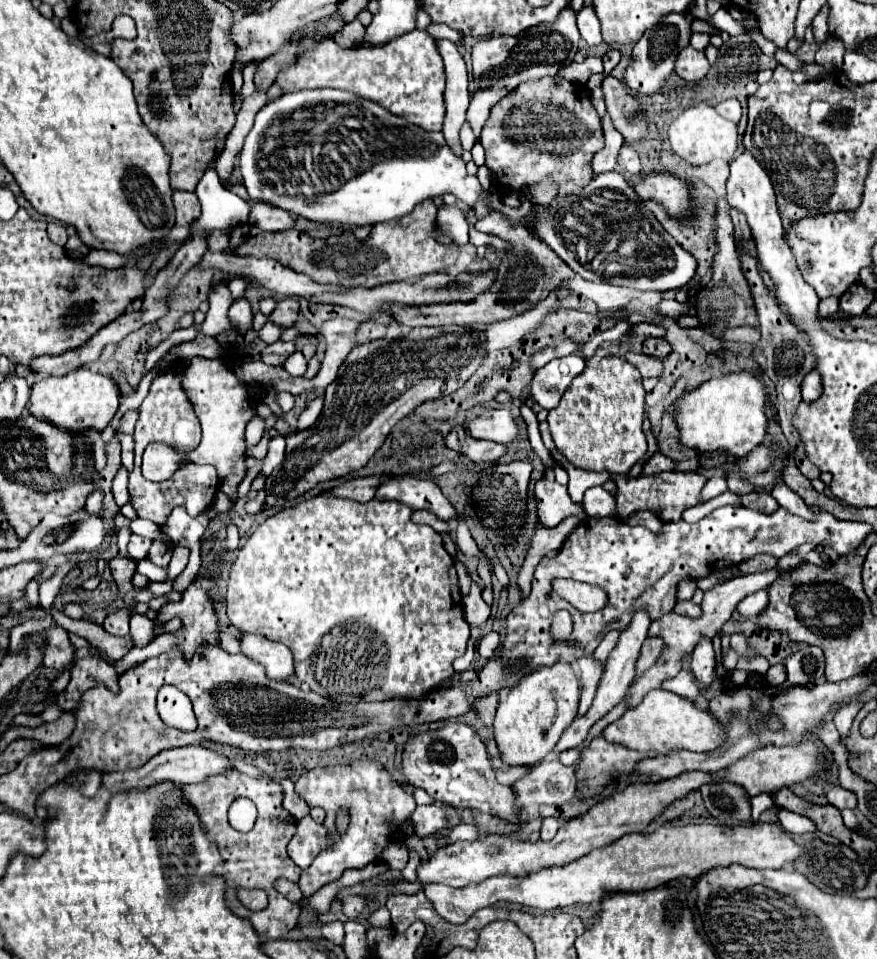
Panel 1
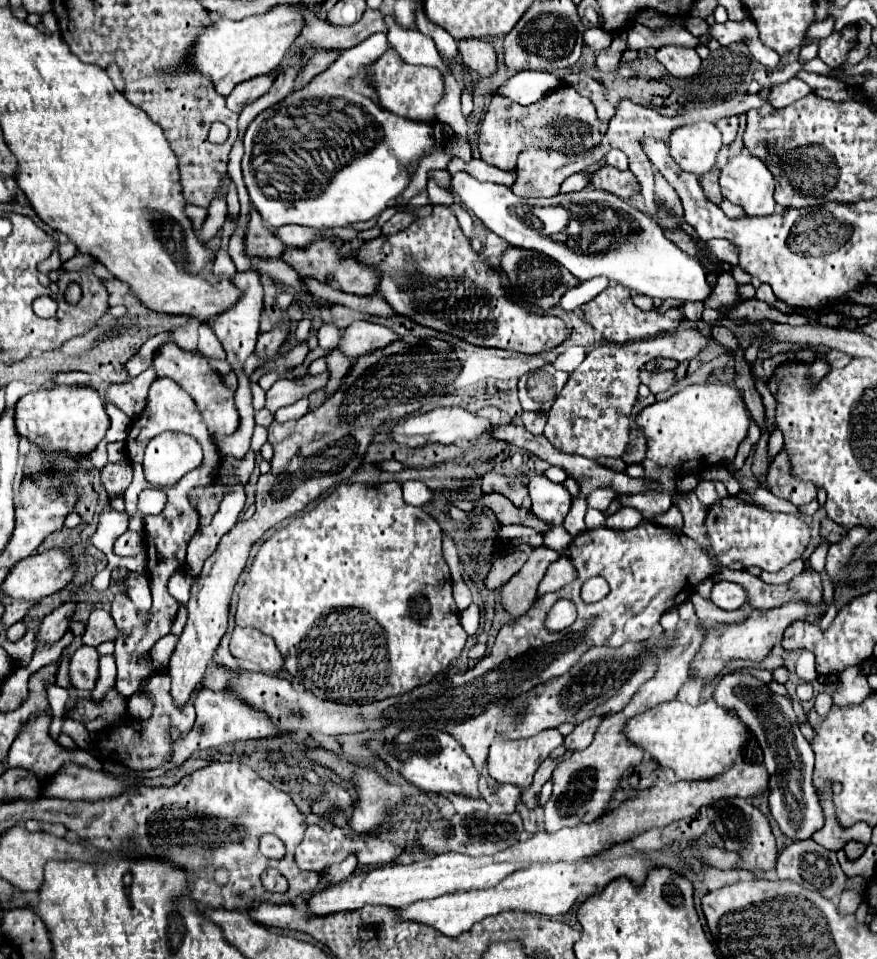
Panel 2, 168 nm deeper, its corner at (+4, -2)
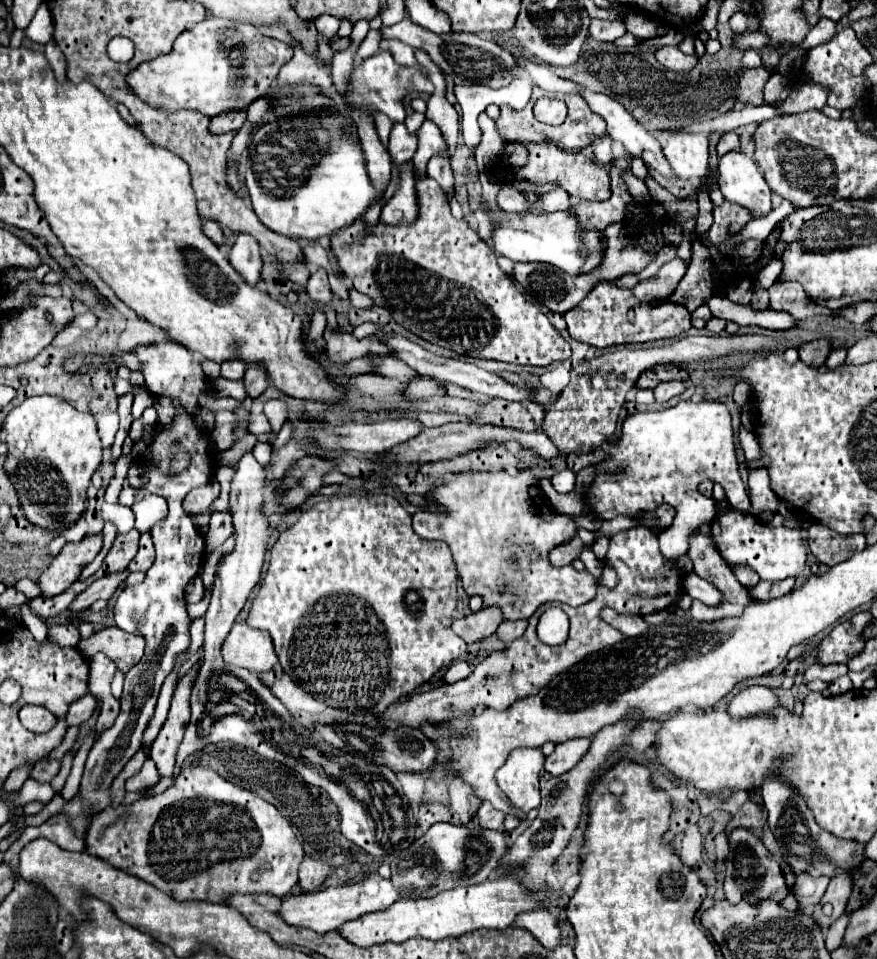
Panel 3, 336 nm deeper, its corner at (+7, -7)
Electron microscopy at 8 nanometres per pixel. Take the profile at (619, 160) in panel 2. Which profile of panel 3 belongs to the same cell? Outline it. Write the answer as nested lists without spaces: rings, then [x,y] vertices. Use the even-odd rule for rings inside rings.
[[[596,137],[596,139],[592,139],[592,153],[594,153],[594,157],[596,157],[596,161],[598,163],[602,163],[602,165],[608,165],[610,161],[612,161],[612,149],[610,149],[610,139],[608,137]]]

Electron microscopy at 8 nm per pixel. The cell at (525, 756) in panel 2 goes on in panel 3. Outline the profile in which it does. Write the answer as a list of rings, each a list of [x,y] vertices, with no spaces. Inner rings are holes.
[[[516,749],[508,761],[498,769],[498,787],[510,799],[510,805],[528,813],[540,807],[538,777],[544,765],[540,749]]]

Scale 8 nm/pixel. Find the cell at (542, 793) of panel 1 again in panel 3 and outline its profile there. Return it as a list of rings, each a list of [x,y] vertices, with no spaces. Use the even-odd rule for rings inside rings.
[[[482,803],[474,817],[476,817],[476,821],[480,823],[482,829],[498,831],[498,829],[502,829],[502,823],[504,823],[504,813],[496,811],[490,803]]]

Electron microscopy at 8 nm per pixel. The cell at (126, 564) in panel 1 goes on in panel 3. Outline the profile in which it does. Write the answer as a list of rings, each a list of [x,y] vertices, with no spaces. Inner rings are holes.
[[[106,627],[88,639],[81,639],[77,648],[87,657],[101,652],[108,655],[116,667],[126,673],[142,659],[144,639],[140,634],[130,634],[118,627]]]

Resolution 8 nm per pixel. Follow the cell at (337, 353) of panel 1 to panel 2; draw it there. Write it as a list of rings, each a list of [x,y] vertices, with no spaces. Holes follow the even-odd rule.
[[[355,320],[347,328],[341,330],[337,350],[341,350],[347,358],[355,358],[359,354],[367,354],[367,350],[377,350],[397,340],[397,334],[391,328],[385,328],[375,322]]]

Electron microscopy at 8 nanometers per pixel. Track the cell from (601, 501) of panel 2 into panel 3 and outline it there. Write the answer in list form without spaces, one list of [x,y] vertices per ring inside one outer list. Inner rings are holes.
[[[680,401],[670,409],[628,415],[620,439],[610,445],[606,453],[608,459],[598,465],[596,479],[586,493],[586,505],[600,519],[614,519],[618,515],[636,517],[636,513],[654,511],[658,505],[668,503],[676,509],[672,527],[664,531],[664,557],[670,561],[686,555],[690,535],[700,523],[710,521],[717,514],[715,501],[696,491],[702,481],[710,479],[720,483],[728,503],[736,511],[750,509],[746,487],[738,475],[734,433],[724,403]]]

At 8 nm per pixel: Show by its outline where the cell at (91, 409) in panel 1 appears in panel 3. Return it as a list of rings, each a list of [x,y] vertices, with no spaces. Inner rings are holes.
[[[30,397],[14,407],[2,423],[8,457],[4,471],[10,477],[26,519],[46,531],[60,531],[84,513],[86,491],[98,465],[102,445],[92,413],[80,413],[60,397]]]

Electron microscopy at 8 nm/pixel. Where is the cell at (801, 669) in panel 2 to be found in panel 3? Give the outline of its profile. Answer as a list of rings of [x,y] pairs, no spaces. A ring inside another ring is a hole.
[[[814,663],[804,671],[804,679],[812,681],[812,679],[821,679],[823,681],[832,681],[840,675],[848,674],[847,665],[822,665],[822,663]]]

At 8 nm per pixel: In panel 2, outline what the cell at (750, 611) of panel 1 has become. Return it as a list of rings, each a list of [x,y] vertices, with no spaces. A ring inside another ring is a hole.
[[[721,580],[713,586],[711,600],[715,606],[719,606],[723,610],[737,610],[747,602],[747,590],[739,584]]]

